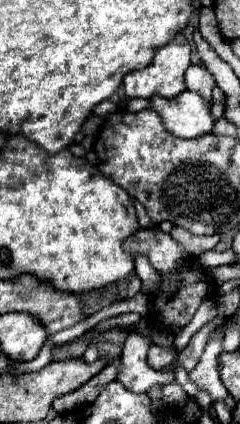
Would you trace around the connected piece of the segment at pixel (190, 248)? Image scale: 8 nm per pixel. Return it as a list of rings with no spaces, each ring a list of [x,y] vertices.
[[[174,226],[172,232],[170,232],[170,236],[172,236],[182,248],[186,248],[186,252],[188,252],[190,256],[200,256],[202,252],[212,250],[212,248],[218,244],[218,240],[220,240],[220,236],[194,236],[194,234],[186,232],[186,230],[180,228],[180,226]]]

